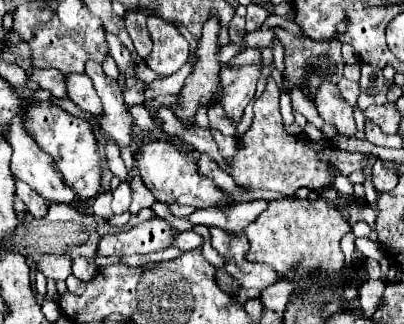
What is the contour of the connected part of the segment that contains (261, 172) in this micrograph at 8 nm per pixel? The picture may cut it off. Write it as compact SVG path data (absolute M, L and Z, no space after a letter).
M270 76L266 80L266 88L262 96L254 102L254 120L246 134L238 138L238 152L234 158L230 158L230 164L234 168L232 178L240 186L248 186L250 190L268 188L284 192L286 196L294 196L300 186L306 186L310 190L320 190L328 184L332 184L332 178L328 176L330 164L326 160L318 158L318 152L324 148L322 144L304 146L298 136L292 136L282 126L282 116L278 110L280 100L280 88Z

